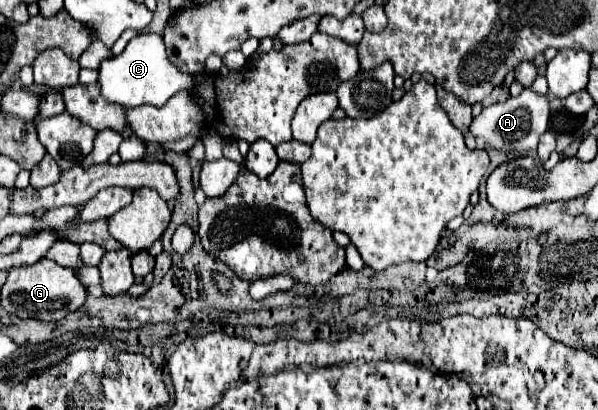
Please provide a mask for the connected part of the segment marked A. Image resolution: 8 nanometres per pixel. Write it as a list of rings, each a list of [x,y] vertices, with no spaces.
[[[524,88],[520,96],[510,96],[502,102],[494,102],[488,108],[482,110],[478,118],[474,118],[470,132],[476,136],[476,140],[490,144],[492,148],[518,148],[524,144],[524,150],[534,150],[538,146],[540,134],[548,130],[548,118],[550,118],[550,104],[546,94],[538,94],[532,88]]]

